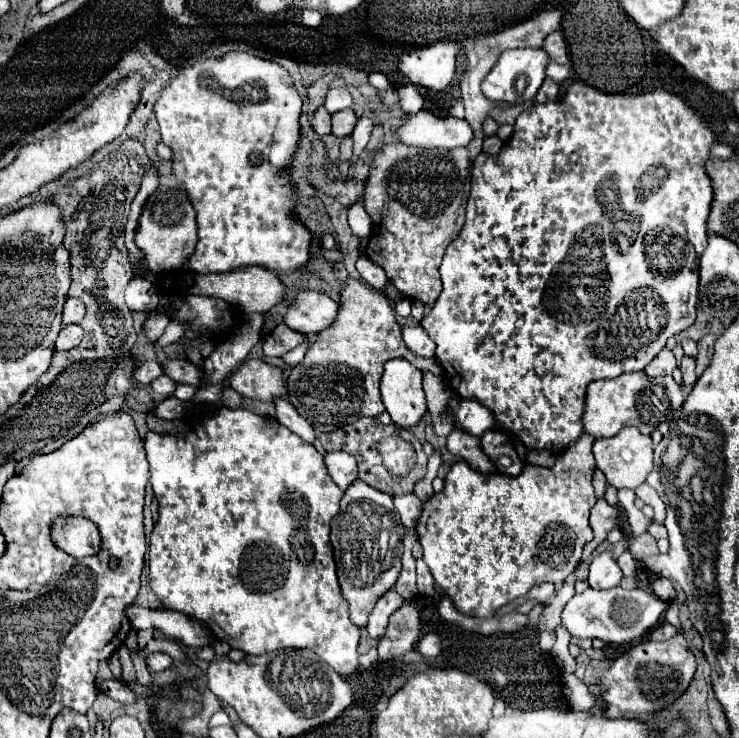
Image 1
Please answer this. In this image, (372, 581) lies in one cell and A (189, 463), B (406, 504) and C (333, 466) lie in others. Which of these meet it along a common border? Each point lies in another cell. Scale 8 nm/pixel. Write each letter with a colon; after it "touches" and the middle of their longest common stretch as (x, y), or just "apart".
A: touches (336, 566)
B: touches (398, 514)
C: touches (350, 484)

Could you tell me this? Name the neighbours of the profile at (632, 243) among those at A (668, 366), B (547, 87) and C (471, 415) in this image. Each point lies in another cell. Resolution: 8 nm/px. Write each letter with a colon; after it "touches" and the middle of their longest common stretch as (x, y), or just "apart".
A: touches (655, 356)
B: touches (547, 101)
C: touches (485, 406)

